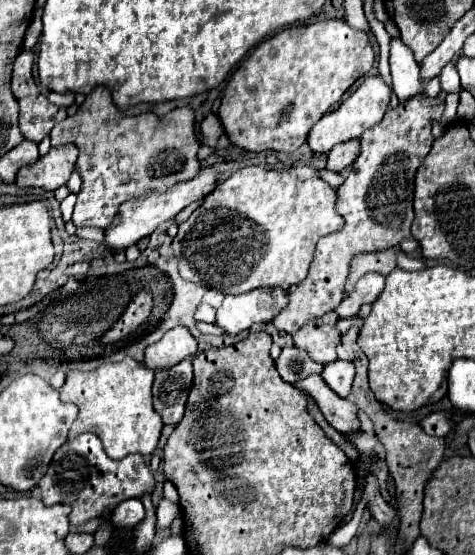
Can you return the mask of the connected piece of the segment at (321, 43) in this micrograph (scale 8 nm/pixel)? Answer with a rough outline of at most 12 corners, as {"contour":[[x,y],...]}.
{"contour":[[343,19],[293,25],[229,79],[245,151],[293,153],[375,55]]}

